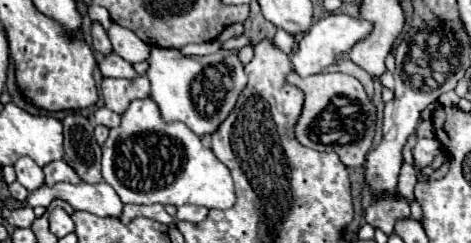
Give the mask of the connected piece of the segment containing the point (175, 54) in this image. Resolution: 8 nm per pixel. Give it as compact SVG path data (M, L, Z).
M150 48L150 56L148 56L148 70L146 70L146 76L152 84L152 100L158 104L160 112L162 112L162 118L166 122L184 122L192 132L204 136L204 134L212 134L220 122L228 116L228 112L234 108L236 104L236 98L238 94L242 92L244 84L246 84L246 76L244 76L244 70L236 66L236 62L232 62L232 74L236 76L236 90L230 90L226 92L226 100L222 100L222 108L218 108L218 116L214 116L214 120L206 120L206 116L198 116L198 108L194 108L194 100L190 100L190 84L194 82L194 76L198 76L198 72L202 72L202 68L206 68L206 64L214 64L214 62L224 62L228 64L228 56L184 56L180 50L176 48Z

